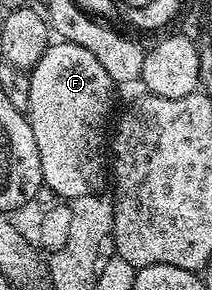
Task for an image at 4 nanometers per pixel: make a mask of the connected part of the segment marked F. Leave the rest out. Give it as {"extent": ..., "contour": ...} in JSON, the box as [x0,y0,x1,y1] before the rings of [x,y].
{"extent":[26,40,114,200],"contour":[[[63,40],[49,45],[48,51],[42,56],[42,60],[38,65],[33,66],[30,71],[30,98],[29,110],[26,113],[32,123],[32,131],[34,132],[34,140],[38,144],[38,152],[40,153],[40,167],[44,173],[43,185],[49,186],[56,194],[61,194],[61,199],[73,200],[82,195],[89,193],[93,189],[92,181],[96,178],[96,173],[100,170],[100,137],[104,134],[104,121],[108,118],[108,101],[112,98],[112,90],[114,83],[106,76],[106,72],[102,68],[102,64],[98,64],[98,60],[94,60],[94,56],[90,56],[90,52],[86,52],[86,48],[75,46],[73,42],[65,42]]]}

